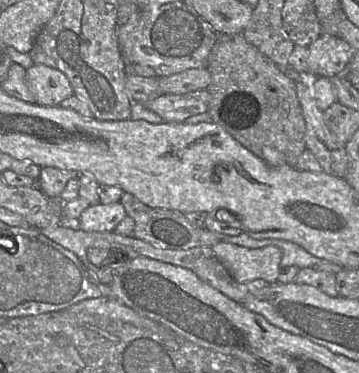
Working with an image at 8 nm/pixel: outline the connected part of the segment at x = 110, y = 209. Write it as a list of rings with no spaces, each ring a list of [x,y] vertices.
[[[120,201],[90,204],[81,213],[77,228],[84,231],[112,232],[126,215],[126,210]]]

